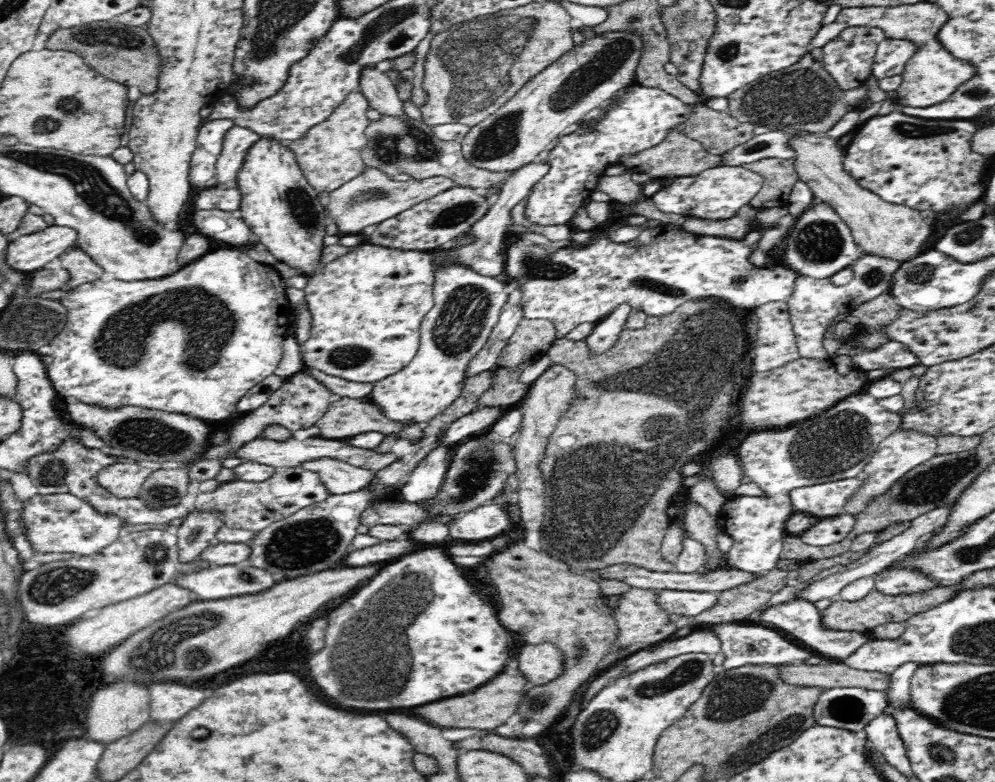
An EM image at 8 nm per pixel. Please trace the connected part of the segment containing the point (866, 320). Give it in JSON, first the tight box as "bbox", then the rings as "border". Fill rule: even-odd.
{"bbox":[850,293,901,329],"border":[[[886,293],[854,308],[850,313],[852,316],[860,318],[860,327],[878,329],[893,324],[900,316],[901,307],[898,299],[890,293]]]}

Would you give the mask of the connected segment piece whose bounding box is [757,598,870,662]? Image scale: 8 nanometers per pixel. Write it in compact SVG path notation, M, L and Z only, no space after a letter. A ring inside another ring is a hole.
M800 598L791 599L776 604L776 606L770 606L770 608L763 608L758 616L757 624L762 624L764 627L769 626L782 634L790 634L796 644L800 644L805 649L825 659L828 658L832 662L841 662L841 660L848 658L854 650L870 638L868 632L834 630L824 627L820 610L813 602Z

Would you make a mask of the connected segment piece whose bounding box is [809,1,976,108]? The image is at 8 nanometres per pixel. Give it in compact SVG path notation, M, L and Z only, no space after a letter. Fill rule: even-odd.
M930 1L898 4L892 7L852 6L852 8L842 8L835 21L823 25L809 44L811 48L823 48L848 27L876 27L885 32L885 38L912 41L912 44L917 46L917 50L906 61L895 101L899 106L926 108L930 104L944 102L950 94L954 94L958 90L960 84L964 84L966 80L970 80L976 74L976 67L970 64L970 61L960 60L948 52L938 41L938 32L947 20L948 13Z

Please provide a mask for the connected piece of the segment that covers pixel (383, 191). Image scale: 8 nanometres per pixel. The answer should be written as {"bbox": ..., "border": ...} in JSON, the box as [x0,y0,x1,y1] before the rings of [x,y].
{"bbox":[323,167,455,235],"border":[[[367,167],[360,176],[348,180],[346,184],[330,192],[323,202],[330,222],[337,224],[339,229],[337,234],[355,235],[366,228],[370,229],[373,225],[454,187],[455,184],[452,179],[445,176],[433,176],[420,180],[412,178],[407,181],[394,181],[391,177],[378,168]]]}

